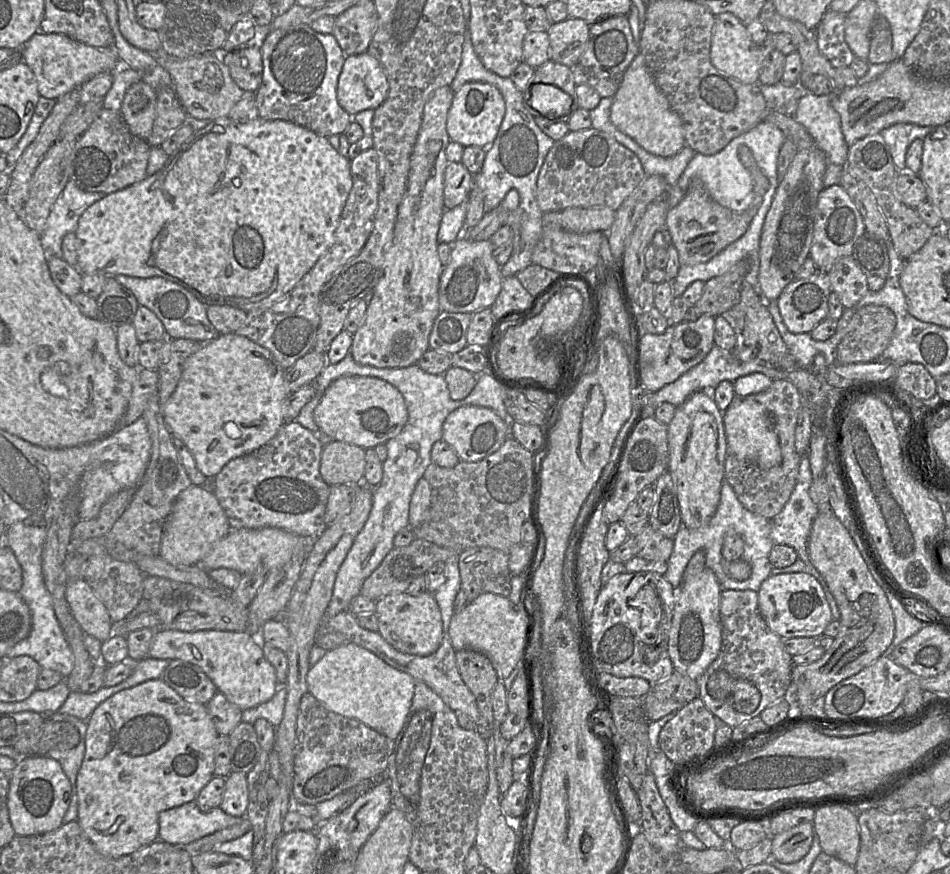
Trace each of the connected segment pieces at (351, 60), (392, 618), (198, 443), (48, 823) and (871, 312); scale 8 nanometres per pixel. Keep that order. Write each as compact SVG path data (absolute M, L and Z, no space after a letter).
M367 51L346 56L338 79L337 100L350 115L376 110L386 100L389 84L381 63Z
M407 593L387 595L376 601L375 614L378 619L378 632L396 650L418 656L433 654L444 638L443 621L433 593L419 596Z
M219 334L186 359L177 387L162 407L162 415L169 430L188 446L199 470L206 477L215 477L230 460L255 451L277 434L286 422L283 405L289 394L285 369L267 348L245 336Z
M26 756L16 763L8 792L8 810L18 836L43 834L59 828L69 807L72 787L60 763L48 756Z
M867 305L856 309L836 349L836 363L870 362L888 346L896 325L894 313L886 306Z

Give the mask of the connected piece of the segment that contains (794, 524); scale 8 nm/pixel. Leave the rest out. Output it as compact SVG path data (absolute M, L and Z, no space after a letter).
M805 453L801 455L798 477L788 501L786 502L782 510L772 519L770 519L770 537L774 544L785 544L792 547L796 551L798 558L801 559L806 565L807 573L814 576L822 586L823 591L825 593L825 597L830 606L832 619L840 620L840 612L837 607L836 601L828 589L827 583L825 582L819 571L811 563L808 554L808 538L810 535L812 523L818 514L818 507L812 501L809 495L809 488L812 483L812 480L813 477L810 468L809 458L808 455Z

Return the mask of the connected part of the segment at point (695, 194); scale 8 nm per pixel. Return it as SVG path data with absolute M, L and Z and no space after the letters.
M699 178L690 181L683 199L669 209L665 228L670 233L672 244L678 252L681 265L695 265L709 261L747 231L754 213L737 214L720 205L710 196Z

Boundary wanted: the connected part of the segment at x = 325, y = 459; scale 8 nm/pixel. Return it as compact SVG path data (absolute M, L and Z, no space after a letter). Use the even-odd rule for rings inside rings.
M335 440L323 445L320 474L329 486L362 483L365 465L362 447Z

